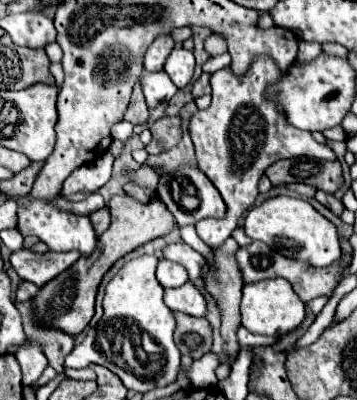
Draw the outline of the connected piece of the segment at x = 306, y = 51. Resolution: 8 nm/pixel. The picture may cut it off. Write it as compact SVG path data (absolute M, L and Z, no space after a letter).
M299 38L299 54L297 54L297 62L309 62L313 60L315 56L319 56L323 50L321 50L321 44L315 44L315 42L305 42Z

